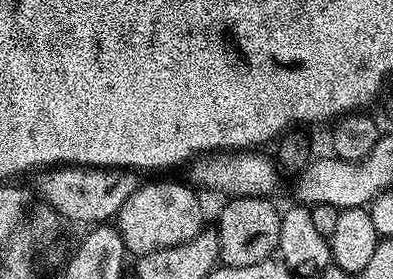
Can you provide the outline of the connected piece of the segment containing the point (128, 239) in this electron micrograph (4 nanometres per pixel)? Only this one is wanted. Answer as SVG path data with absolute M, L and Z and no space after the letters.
M161 180L158 184L142 183L140 188L123 202L115 217L115 227L125 243L130 257L143 258L160 248L170 248L185 244L202 231L205 216L201 213L201 200L188 183L175 184L171 180Z

